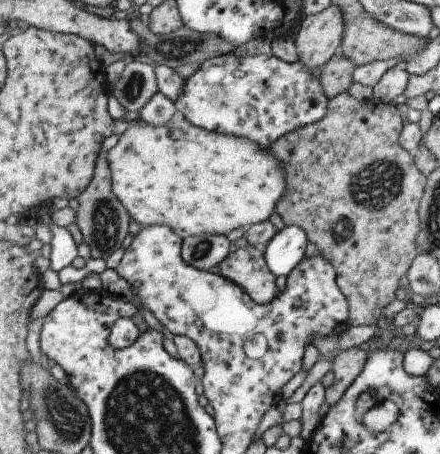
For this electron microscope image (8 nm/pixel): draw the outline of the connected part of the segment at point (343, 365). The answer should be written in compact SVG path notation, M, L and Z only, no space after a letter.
M348 348L339 351L332 360L332 373L334 378L332 384L325 388L324 399L326 412L340 399L344 390L352 383L352 380L360 373L365 362L366 353L357 348Z

